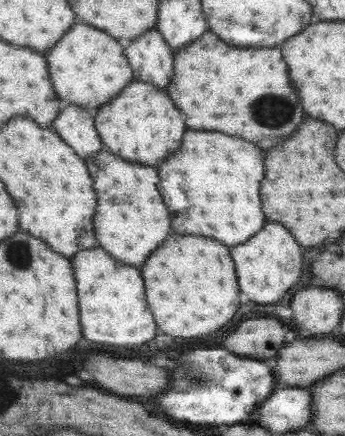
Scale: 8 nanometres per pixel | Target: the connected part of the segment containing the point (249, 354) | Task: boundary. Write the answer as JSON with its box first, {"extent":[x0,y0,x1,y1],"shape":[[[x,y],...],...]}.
{"extent":[219,318,289,362],"shape":[[[251,318],[241,322],[239,327],[219,344],[241,357],[270,362],[282,348],[287,332],[289,328],[283,326],[281,320]]]}

